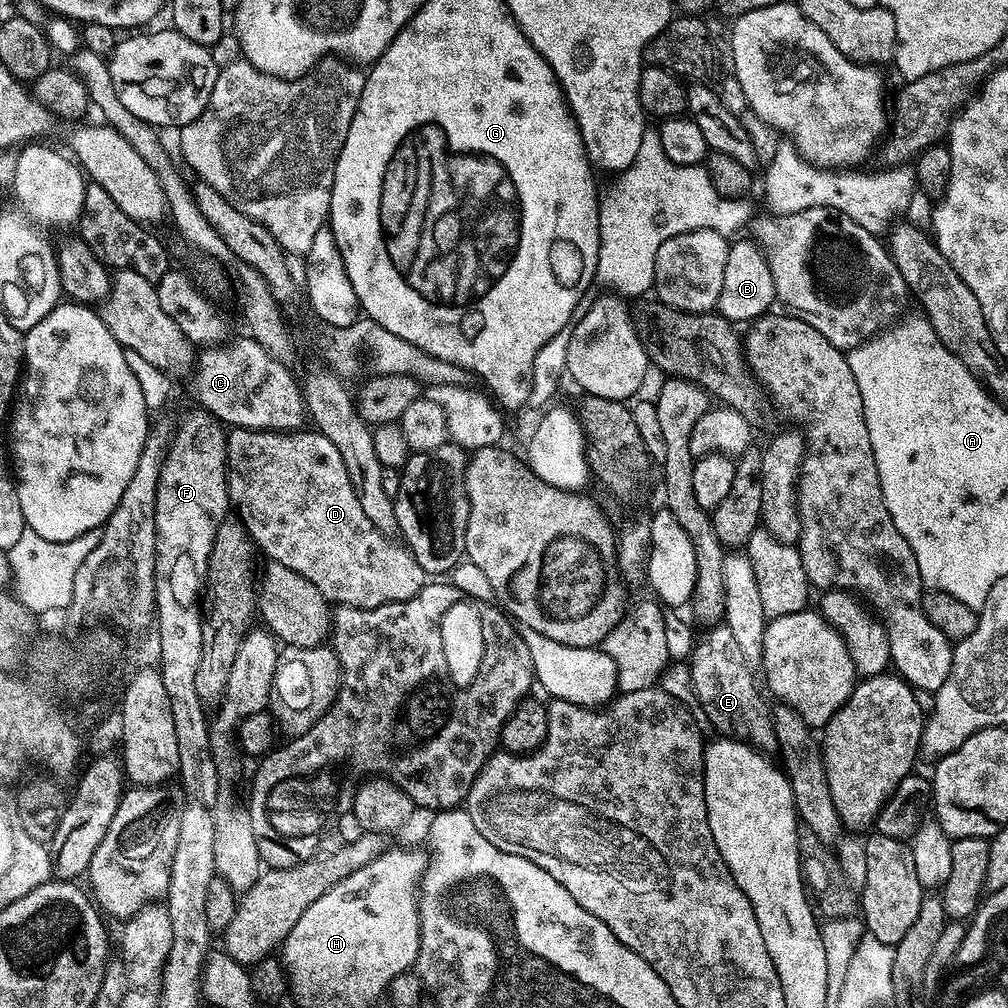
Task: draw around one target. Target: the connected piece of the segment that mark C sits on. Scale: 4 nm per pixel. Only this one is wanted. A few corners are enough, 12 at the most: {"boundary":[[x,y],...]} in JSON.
{"boundary":[[251,338],[205,347],[197,405],[221,425],[292,434],[301,381]]}

